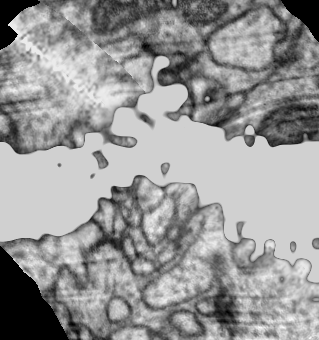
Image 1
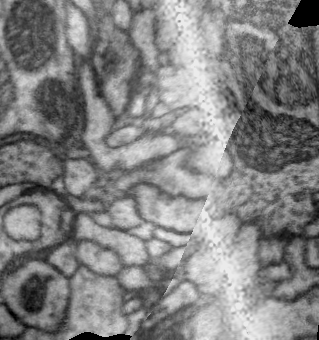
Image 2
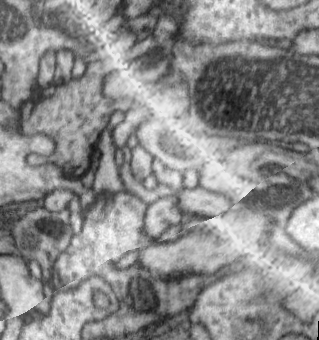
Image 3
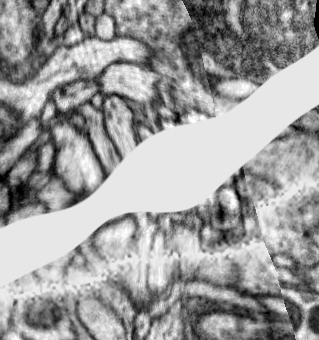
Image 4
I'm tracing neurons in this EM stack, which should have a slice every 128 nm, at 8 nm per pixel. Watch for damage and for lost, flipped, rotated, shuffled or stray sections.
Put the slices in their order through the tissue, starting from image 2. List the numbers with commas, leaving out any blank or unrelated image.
2, 4, 1, 3

